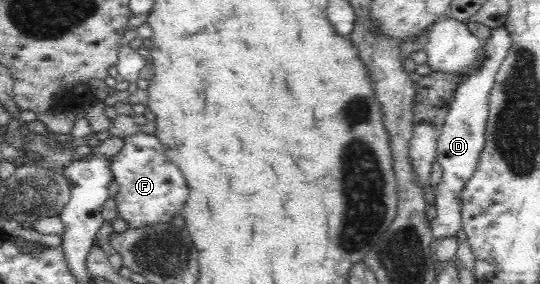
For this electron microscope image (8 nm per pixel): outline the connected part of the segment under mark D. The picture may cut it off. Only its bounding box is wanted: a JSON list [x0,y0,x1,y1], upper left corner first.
[431,26,513,238]

